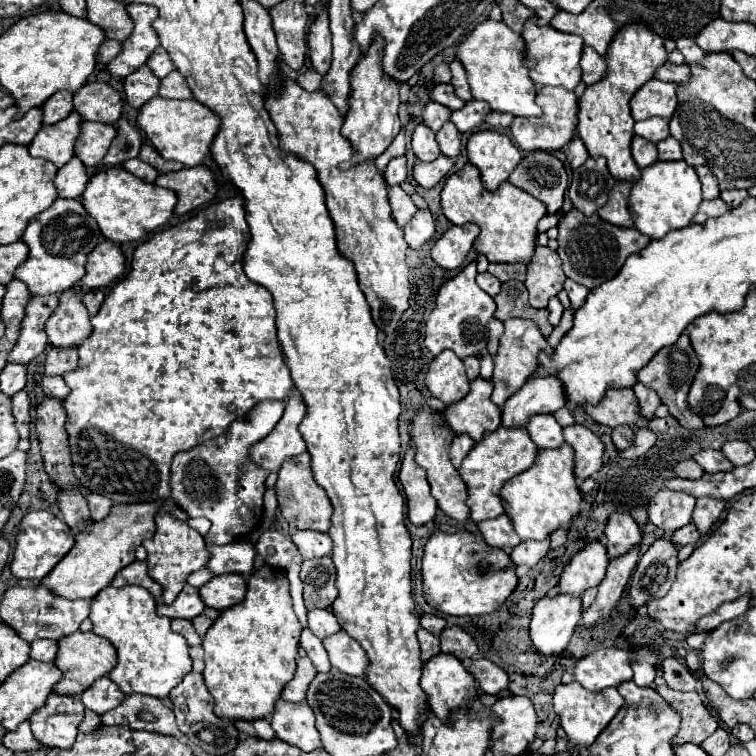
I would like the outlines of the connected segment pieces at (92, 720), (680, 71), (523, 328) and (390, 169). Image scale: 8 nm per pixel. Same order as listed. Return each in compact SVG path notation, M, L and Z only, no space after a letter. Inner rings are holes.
M87 711L85 719L83 719L81 727L79 727L79 731L81 733L93 733L99 727L99 723L101 723L101 717L97 713L93 713L93 711Z
M663 63L655 71L655 77L661 81L671 81L671 83L681 83L689 79L689 67L687 65L673 65L673 63Z
M509 319L509 321L505 321L505 331L499 337L499 351L495 355L495 371L493 371L495 389L493 389L491 401L497 407L503 407L505 401L533 377L533 373L539 367L539 353L553 355L553 349L549 347L547 339L543 335L539 335L535 323L529 323L529 319Z
M405 155L401 157L393 157L385 169L385 181L389 185L399 185L401 181L405 181L407 177L407 167L405 167Z

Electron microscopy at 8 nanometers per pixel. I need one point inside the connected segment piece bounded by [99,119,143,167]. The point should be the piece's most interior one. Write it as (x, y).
(126, 145)

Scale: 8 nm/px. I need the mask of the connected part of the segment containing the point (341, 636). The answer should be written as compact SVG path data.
M345 631L327 637L323 645L335 669L351 677L365 677L365 669L369 667L369 657L365 649L357 641L353 641Z

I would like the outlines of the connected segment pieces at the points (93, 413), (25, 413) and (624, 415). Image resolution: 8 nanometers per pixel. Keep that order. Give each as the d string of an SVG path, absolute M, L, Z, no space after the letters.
M231 197L231 199L219 201L219 203L211 203L205 209L201 209L197 215L193 215L191 219L155 233L151 239L147 239L145 243L141 243L135 249L133 261L131 261L131 271L121 281L115 283L111 293L105 297L99 313L95 317L91 317L93 333L79 347L77 369L63 375L67 387L71 389L63 401L63 407L67 413L65 429L69 433L73 471L77 475L81 487L85 487L85 491L105 495L113 503L145 503L145 501L167 499L171 493L169 475L171 475L171 461L173 461L175 453L187 451L207 439L223 435L225 429L235 419L243 417L259 401L287 399L289 391L293 389L293 381L291 381L289 369L283 361L283 353L279 349L271 293L265 287L249 281L247 275L243 273L243 253L247 249L247 243L249 243L249 227L245 221L243 199Z
M19 391L17 395L13 395L13 417L15 417L15 423L17 423L17 431L19 431L19 437L21 439L27 439L29 437L29 409L31 409L31 403L29 403L29 395L25 391Z
M607 389L605 397L597 405L583 405L585 413L597 421L599 425L617 427L617 425L635 425L641 427L645 421L641 421L639 415L639 403L631 389Z

